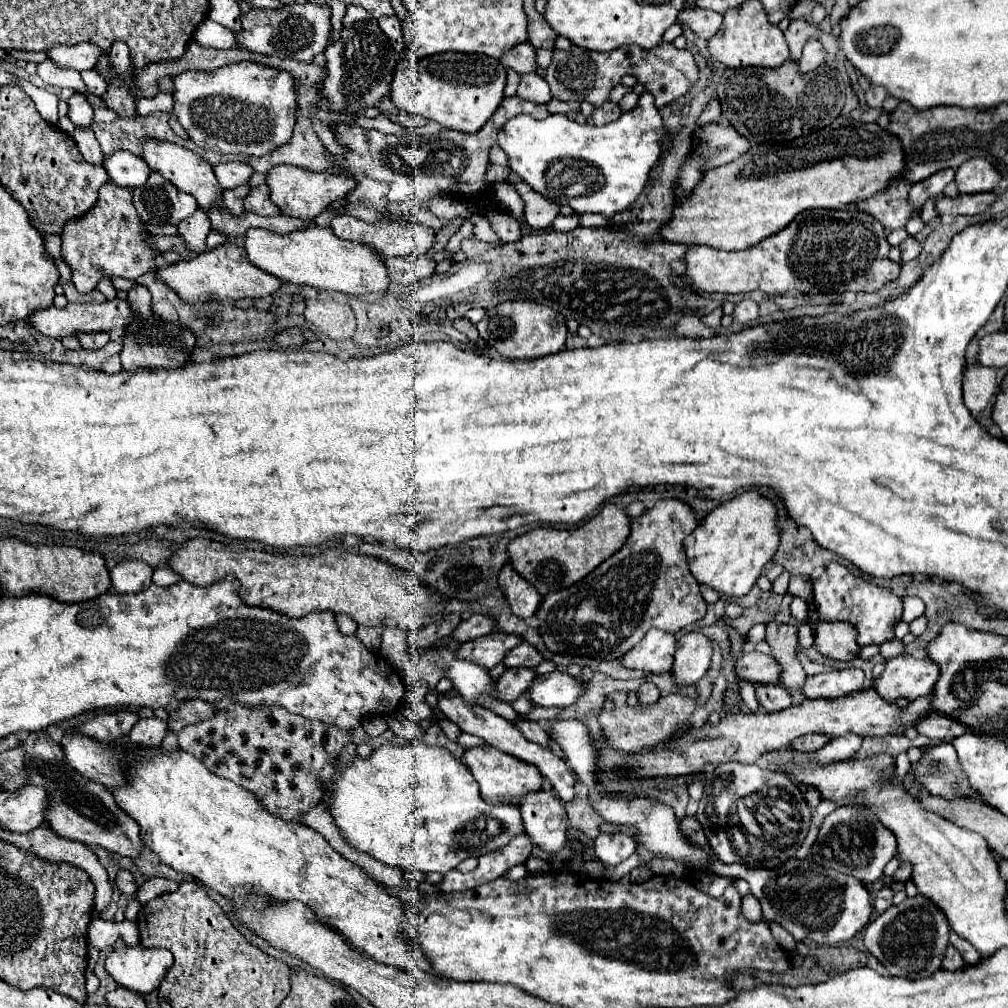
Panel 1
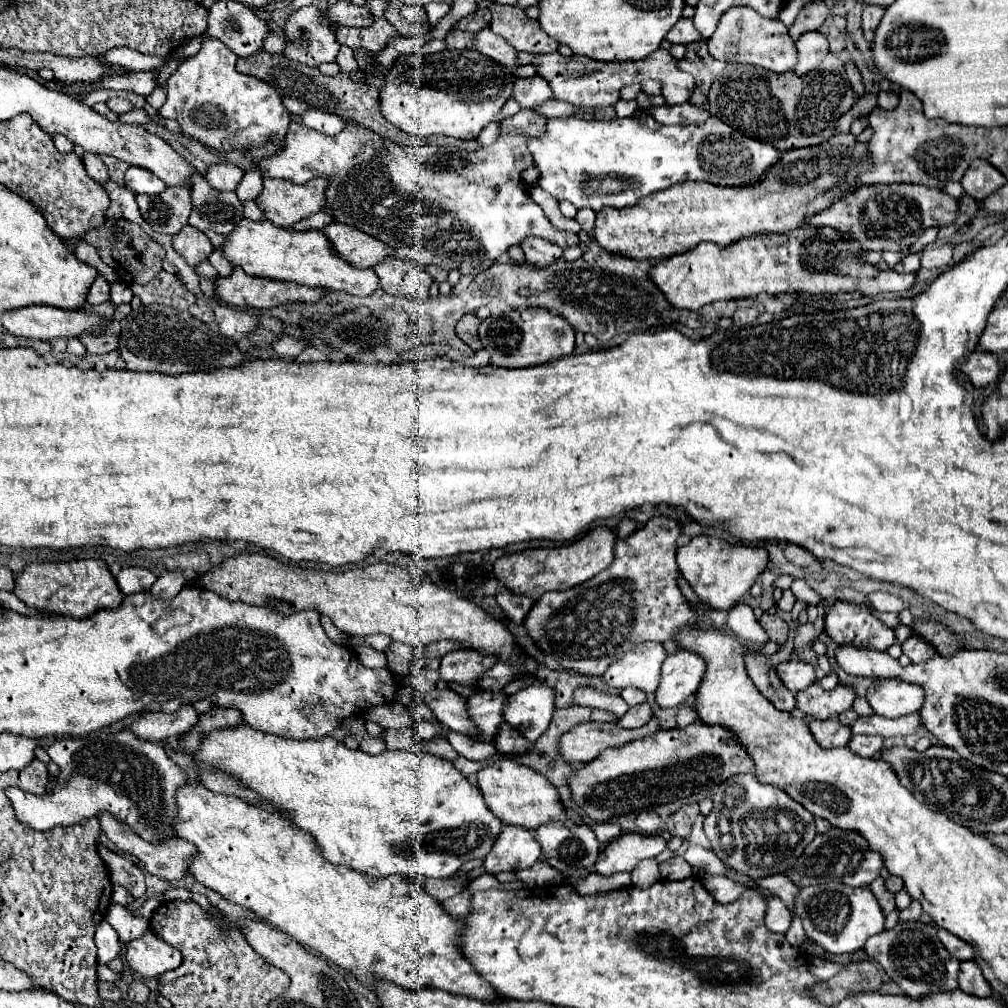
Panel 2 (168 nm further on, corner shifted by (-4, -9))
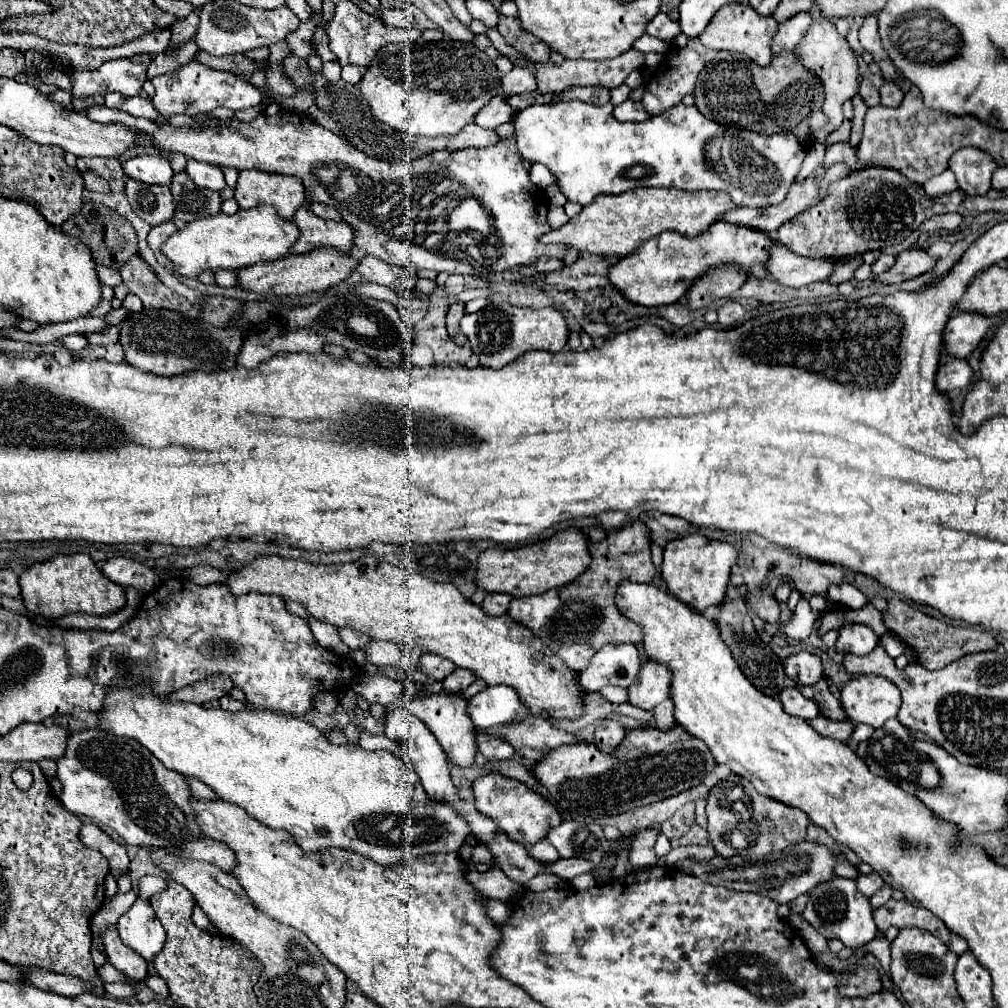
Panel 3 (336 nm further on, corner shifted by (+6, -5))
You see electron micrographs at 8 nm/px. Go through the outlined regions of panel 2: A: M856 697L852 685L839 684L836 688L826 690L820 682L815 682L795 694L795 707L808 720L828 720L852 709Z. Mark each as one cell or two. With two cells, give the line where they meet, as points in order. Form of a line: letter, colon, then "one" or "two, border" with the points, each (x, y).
A: one

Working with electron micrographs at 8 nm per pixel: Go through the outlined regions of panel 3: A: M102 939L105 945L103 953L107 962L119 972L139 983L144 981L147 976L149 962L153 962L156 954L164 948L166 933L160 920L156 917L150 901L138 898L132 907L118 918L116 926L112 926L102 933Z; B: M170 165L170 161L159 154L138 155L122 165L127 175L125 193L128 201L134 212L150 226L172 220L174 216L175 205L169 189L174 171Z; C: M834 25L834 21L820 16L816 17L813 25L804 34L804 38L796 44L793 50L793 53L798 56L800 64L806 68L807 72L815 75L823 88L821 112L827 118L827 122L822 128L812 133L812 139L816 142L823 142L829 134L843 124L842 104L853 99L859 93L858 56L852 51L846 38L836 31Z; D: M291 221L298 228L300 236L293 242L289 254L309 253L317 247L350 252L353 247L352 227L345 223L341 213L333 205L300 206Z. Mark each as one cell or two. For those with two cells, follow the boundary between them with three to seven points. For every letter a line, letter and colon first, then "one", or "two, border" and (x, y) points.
A: two, border (116, 926), (115, 929), (121, 939), (149, 961)
B: two, border (127, 178), (135, 177), (148, 184), (168, 186)
C: one
D: two, border (308, 205), (321, 218), (337, 221), (343, 220)

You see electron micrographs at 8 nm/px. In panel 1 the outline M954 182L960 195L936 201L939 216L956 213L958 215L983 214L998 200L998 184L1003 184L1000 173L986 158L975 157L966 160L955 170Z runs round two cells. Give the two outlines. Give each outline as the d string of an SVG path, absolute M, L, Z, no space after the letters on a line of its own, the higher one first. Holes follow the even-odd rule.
M975 157L974 159L966 160L958 169L955 170L954 182L958 186L961 194L976 194L981 192L993 192L998 190L996 186L1003 184L1000 173L992 164L988 163L986 158Z
M981 192L976 194L961 194L956 196L946 197L936 201L935 207L939 216L945 214L956 213L958 215L983 214L987 208L998 200L998 192Z

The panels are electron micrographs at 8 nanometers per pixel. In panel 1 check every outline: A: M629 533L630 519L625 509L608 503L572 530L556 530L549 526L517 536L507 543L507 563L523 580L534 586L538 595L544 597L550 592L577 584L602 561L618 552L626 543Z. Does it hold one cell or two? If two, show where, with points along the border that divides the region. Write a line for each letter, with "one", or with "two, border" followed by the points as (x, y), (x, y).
A: one

